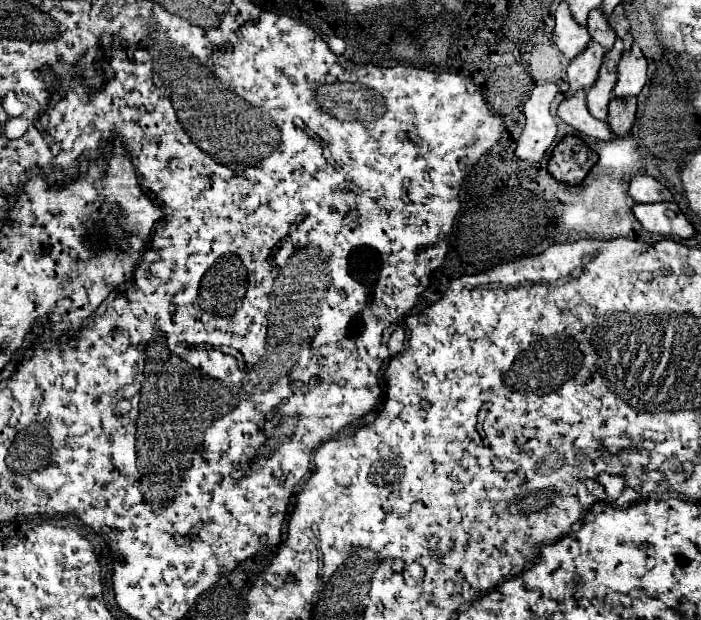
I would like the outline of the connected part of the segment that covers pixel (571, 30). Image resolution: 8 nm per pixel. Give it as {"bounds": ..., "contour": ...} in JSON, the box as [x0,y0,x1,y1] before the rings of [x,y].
{"bounds":[554,1,590,61],"contour":[[[562,1],[556,9],[556,27],[554,27],[554,43],[556,47],[560,49],[560,53],[572,61],[576,55],[580,55],[588,43],[590,43],[590,35],[588,35],[588,29],[580,27],[570,9],[568,9],[568,3]]]}

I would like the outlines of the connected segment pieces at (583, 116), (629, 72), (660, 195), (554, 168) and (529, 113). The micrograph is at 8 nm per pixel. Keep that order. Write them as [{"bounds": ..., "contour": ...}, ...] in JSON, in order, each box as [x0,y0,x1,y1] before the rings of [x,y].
[{"bounds":[558,91,612,139],"contour":[[[576,91],[570,99],[562,101],[558,107],[558,117],[574,127],[580,135],[596,137],[596,139],[612,139],[612,131],[608,123],[602,123],[590,115],[586,109],[586,91]]]},{"bounds":[614,43,648,97],"contour":[[[634,43],[628,53],[622,55],[618,63],[618,83],[614,87],[614,97],[638,97],[638,93],[644,89],[648,81],[648,65],[640,51],[640,47]]]},{"bounds":[628,175,672,203],"contour":[[[638,175],[632,179],[630,189],[628,189],[630,197],[636,203],[662,203],[662,201],[672,201],[672,193],[658,183],[654,177],[650,175]]]},{"bounds":[548,135,598,185],"contour":[[[568,135],[552,151],[548,171],[560,183],[580,185],[596,163],[598,155],[592,149],[588,149],[580,137]]]},{"bounds":[516,83,558,161],"contour":[[[554,83],[536,85],[530,93],[530,99],[524,103],[526,127],[518,139],[516,155],[524,161],[540,161],[546,149],[556,137],[556,121],[550,115],[550,103],[556,97],[558,87]]]}]

